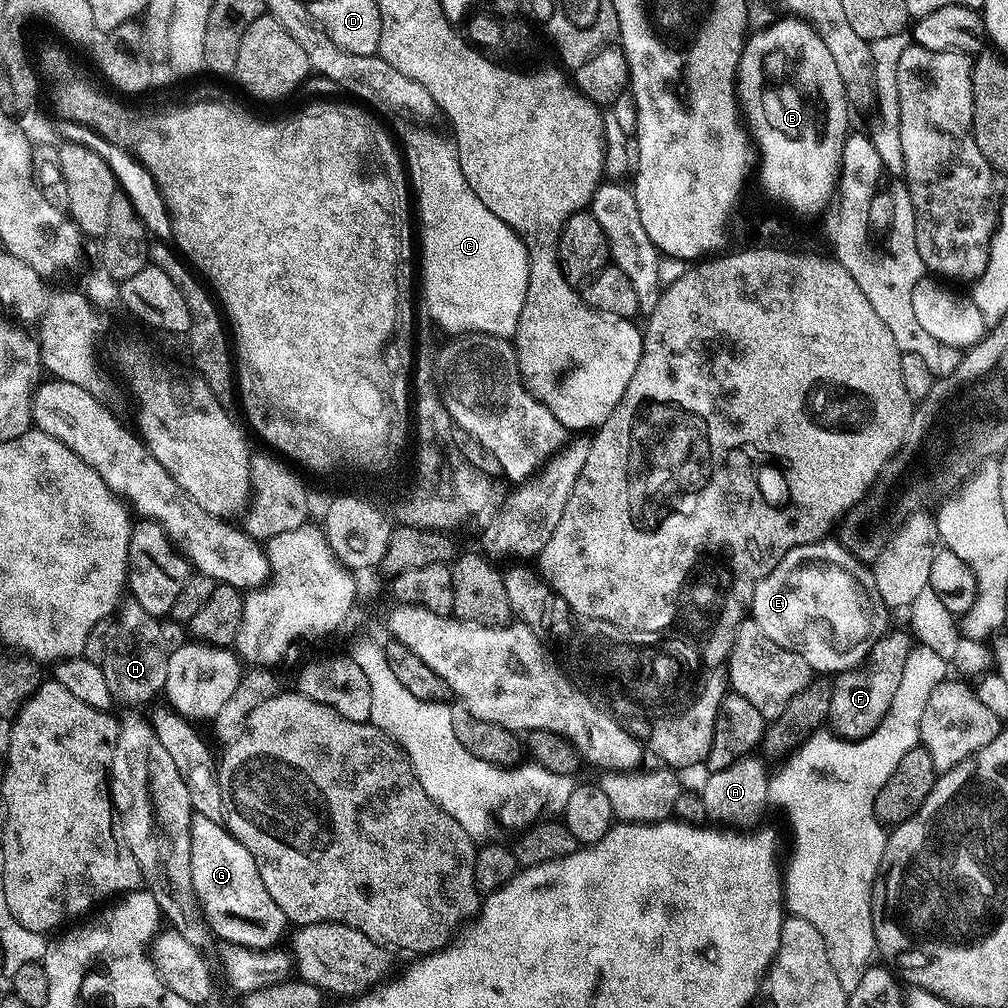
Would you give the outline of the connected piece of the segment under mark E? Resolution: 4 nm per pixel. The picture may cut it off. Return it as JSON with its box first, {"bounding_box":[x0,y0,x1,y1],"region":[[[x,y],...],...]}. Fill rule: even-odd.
{"bounding_box":[750,543,885,674],"region":[[[827,543],[798,546],[757,582],[750,601],[750,619],[762,626],[762,634],[770,642],[778,642],[786,650],[798,654],[816,674],[839,674],[847,668],[858,668],[870,650],[885,635],[884,616],[877,597],[863,596],[860,584],[840,564],[832,564],[836,556],[828,552]]]}

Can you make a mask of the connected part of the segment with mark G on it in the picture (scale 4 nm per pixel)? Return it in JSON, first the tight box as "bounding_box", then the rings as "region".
{"bounding_box":[190,815,290,950],"region":[[[193,815],[190,830],[190,865],[199,908],[204,912],[217,941],[225,940],[228,946],[255,950],[275,949],[280,944],[279,940],[283,938],[284,931],[286,931],[285,936],[289,931],[290,922],[286,914],[278,910],[278,902],[274,902],[274,898],[266,894],[266,888],[262,886],[262,878],[258,874],[250,850],[246,850],[246,846],[242,846],[238,838],[231,836],[221,821]]]}

